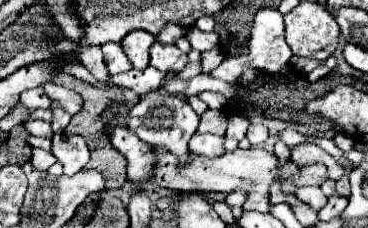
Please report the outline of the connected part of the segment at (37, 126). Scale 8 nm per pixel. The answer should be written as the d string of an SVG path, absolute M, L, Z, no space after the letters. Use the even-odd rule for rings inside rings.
M30 120L30 122L26 122L24 126L26 126L26 130L28 130L32 136L42 136L42 138L52 138L52 136L54 136L50 122L44 122L44 120Z

